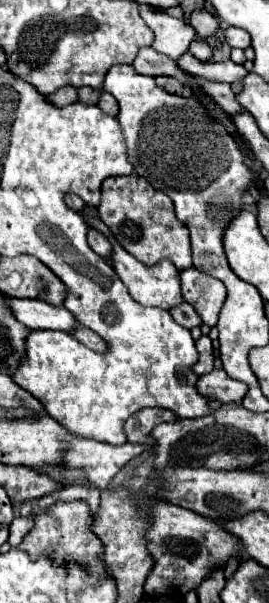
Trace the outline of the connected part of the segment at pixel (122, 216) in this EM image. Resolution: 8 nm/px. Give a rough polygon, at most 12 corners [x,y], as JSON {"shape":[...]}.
{"shape":[[108,177],[100,219],[138,261],[192,267],[168,195]]}

